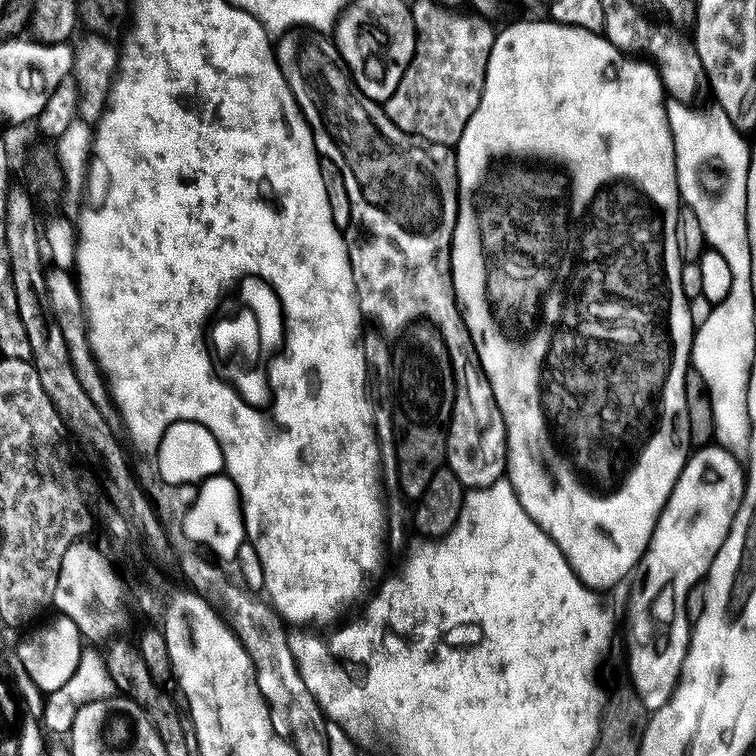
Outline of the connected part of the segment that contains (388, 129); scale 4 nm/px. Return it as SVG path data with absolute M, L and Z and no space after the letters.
M289 30L279 39L276 48L276 61L280 64L282 74L286 78L286 82L290 86L290 90L294 94L294 98L298 102L298 106L302 110L302 114L306 118L306 122L312 127L312 137L314 138L314 146L316 151L325 154L346 154L348 158L352 158L352 166L356 170L356 174L360 176L360 180L366 186L366 194L372 202L394 202L394 218L390 220L388 216L384 216L384 220L380 220L376 224L378 228L378 236L366 236L366 226L362 228L364 232L356 234L356 236L346 236L346 238L354 238L354 246L348 246L348 261L350 262L352 273L354 274L356 297L359 300L361 313L367 318L371 318L380 326L381 330L394 336L406 329L412 322L421 317L428 318L440 334L440 338L448 351L448 359L451 360L454 375L456 378L456 397L452 403L452 417L448 423L448 450L446 453L446 466L454 474L454 478L458 478L458 482L464 485L465 489L481 488L482 486L490 486L494 482L498 482L505 475L508 467L508 443L506 442L506 426L502 422L502 414L498 410L498 402L494 398L494 390L490 390L490 382L486 378L486 374L482 370L482 366L476 357L476 351L472 345L472 339L469 338L468 332L464 329L463 321L459 319L459 309L455 305L455 296L451 288L451 254L452 254L452 235L454 234L454 222L458 218L458 166L456 165L455 151L449 145L435 144L430 140L424 140L420 136L412 136L406 130L402 130L398 126L394 126L394 122L390 122L390 118L384 113L383 107L377 101L366 98L366 94L362 94L358 90L358 86L352 80L352 74L344 64L344 59L340 57L340 52L336 48L335 43L331 39L328 40L327 35L308 33L304 30L292 31Z

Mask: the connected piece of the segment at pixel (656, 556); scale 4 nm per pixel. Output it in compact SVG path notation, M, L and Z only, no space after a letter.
M700 446L689 455L674 490L654 526L654 534L646 546L644 556L631 581L632 593L628 596L628 676L630 687L643 702L645 709L655 710L666 706L680 674L682 649L690 635L690 621L686 614L686 594L707 577L710 566L730 534L734 514L744 497L745 469L733 452L719 446Z

